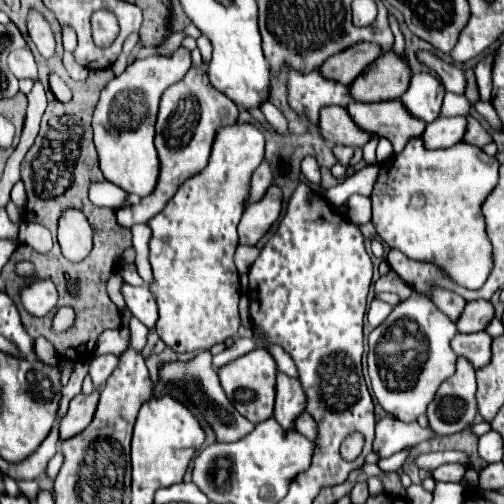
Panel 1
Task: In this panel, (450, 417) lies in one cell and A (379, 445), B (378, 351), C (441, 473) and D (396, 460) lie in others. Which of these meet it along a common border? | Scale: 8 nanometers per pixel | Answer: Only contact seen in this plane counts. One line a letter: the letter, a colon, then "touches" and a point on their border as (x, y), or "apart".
A: touches (432, 431)
B: touches (440, 384)
C: apart
D: apart

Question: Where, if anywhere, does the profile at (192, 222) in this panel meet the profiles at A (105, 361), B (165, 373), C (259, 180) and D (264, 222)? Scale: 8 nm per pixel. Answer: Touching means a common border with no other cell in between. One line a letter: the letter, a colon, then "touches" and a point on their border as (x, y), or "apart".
A: apart
B: touches (199, 351)
C: touches (249, 181)
D: touches (241, 215)

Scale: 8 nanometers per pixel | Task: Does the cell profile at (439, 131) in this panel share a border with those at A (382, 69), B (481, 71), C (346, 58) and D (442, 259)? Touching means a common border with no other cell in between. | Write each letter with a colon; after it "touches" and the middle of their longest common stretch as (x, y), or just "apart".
A: apart
B: apart
C: apart
D: touches (438, 148)

